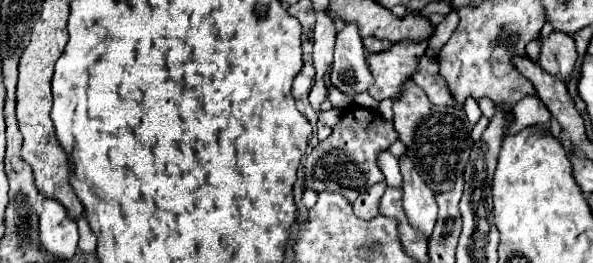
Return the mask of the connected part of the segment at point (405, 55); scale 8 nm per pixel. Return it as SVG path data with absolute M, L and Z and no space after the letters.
M427 40L417 44L393 44L385 52L367 54L367 64L373 74L373 84L367 92L377 102L385 98L397 98L401 84L413 76L417 62L425 50Z

